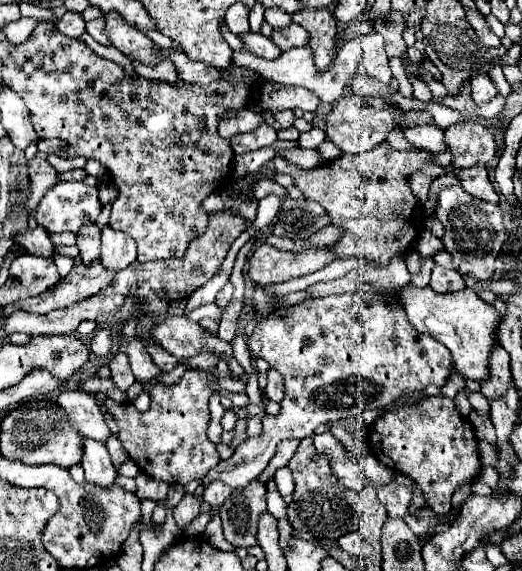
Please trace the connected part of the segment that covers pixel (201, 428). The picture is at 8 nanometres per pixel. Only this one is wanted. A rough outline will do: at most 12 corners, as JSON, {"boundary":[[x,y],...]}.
{"boundary":[[187,371],[151,407],[107,399],[141,471],[187,485],[219,463],[207,439],[219,381]]}

